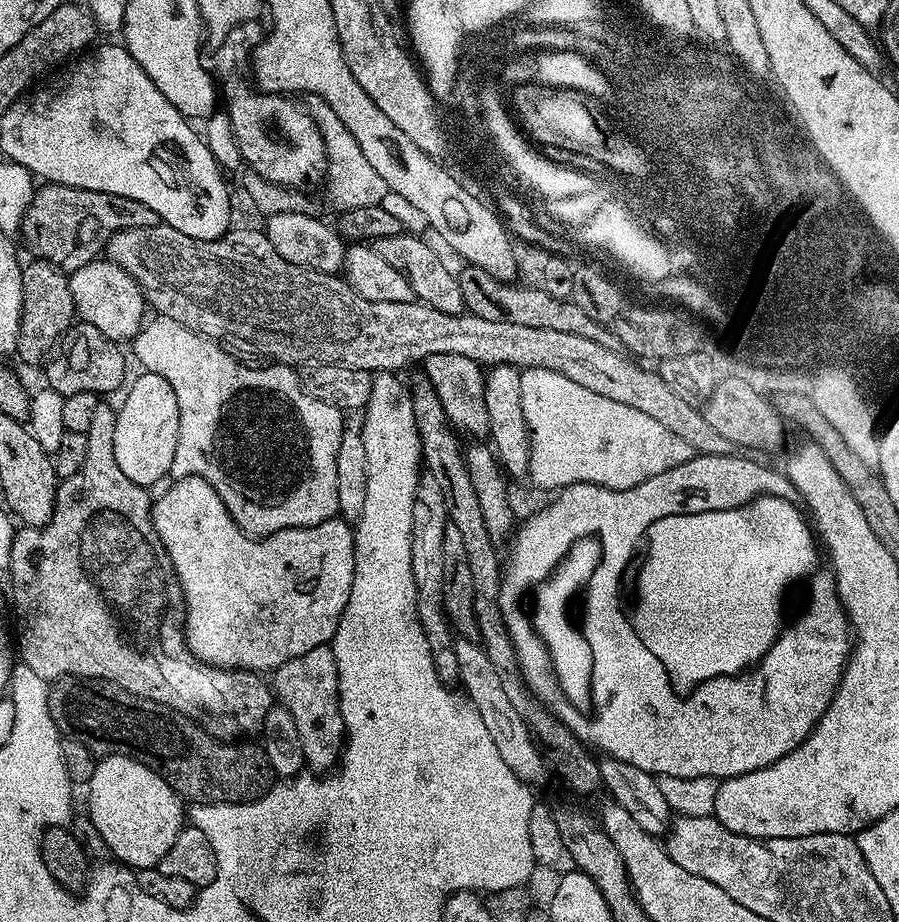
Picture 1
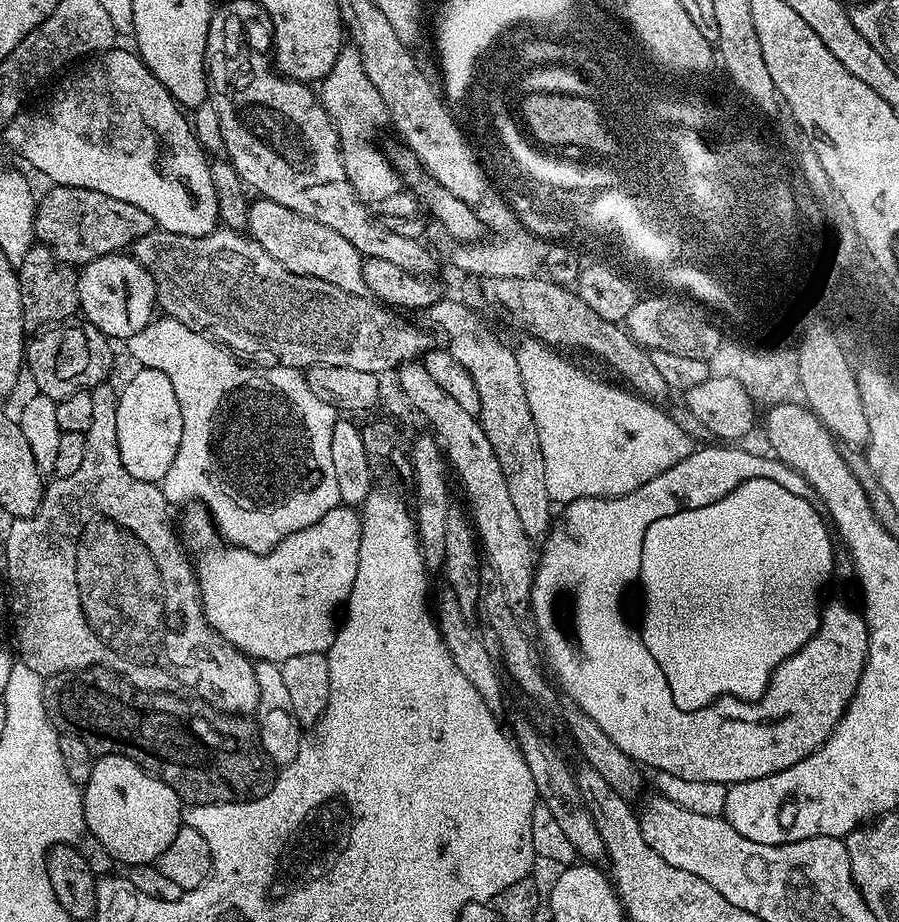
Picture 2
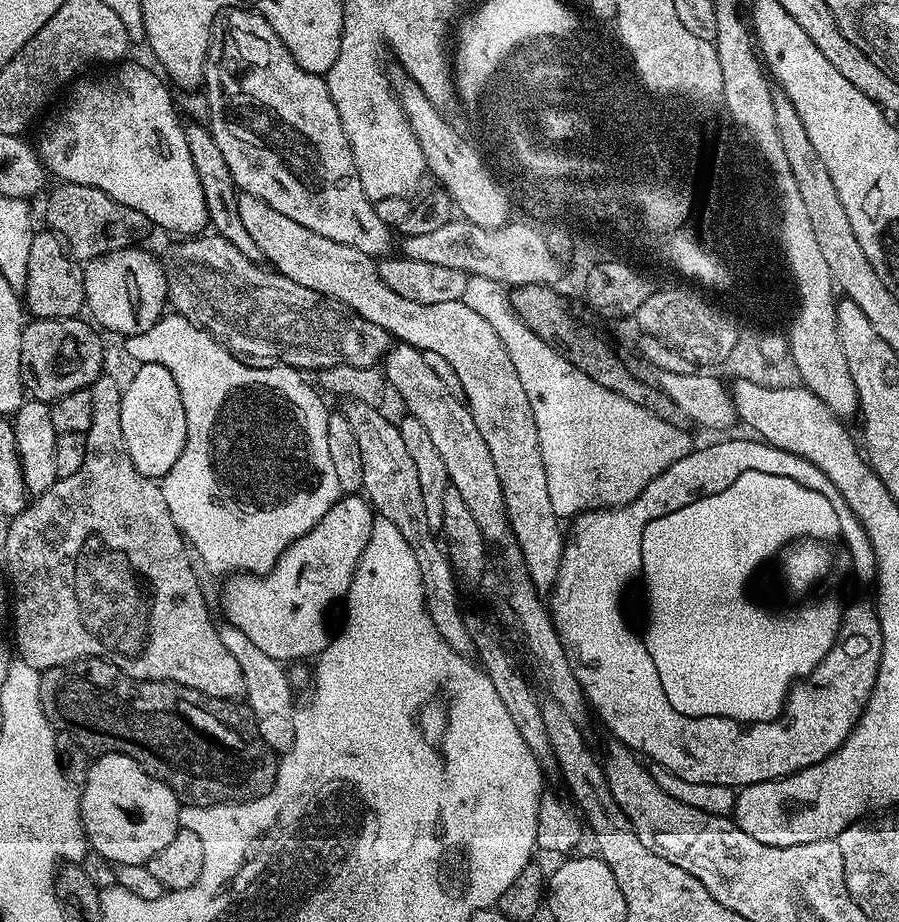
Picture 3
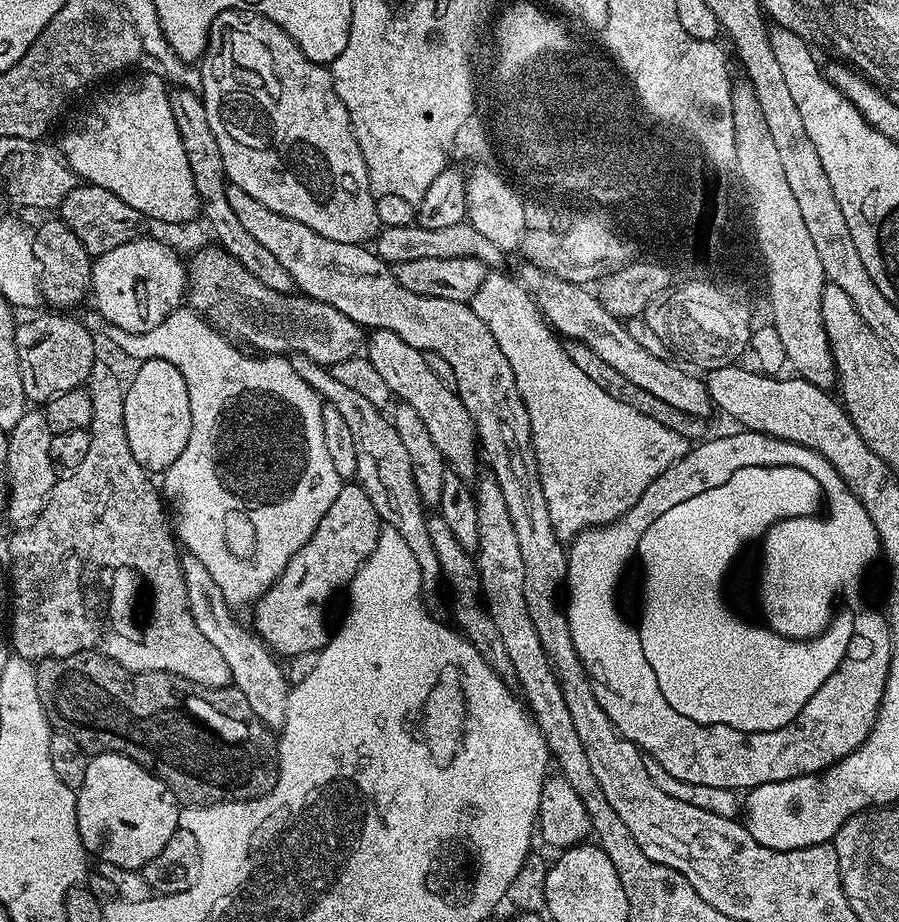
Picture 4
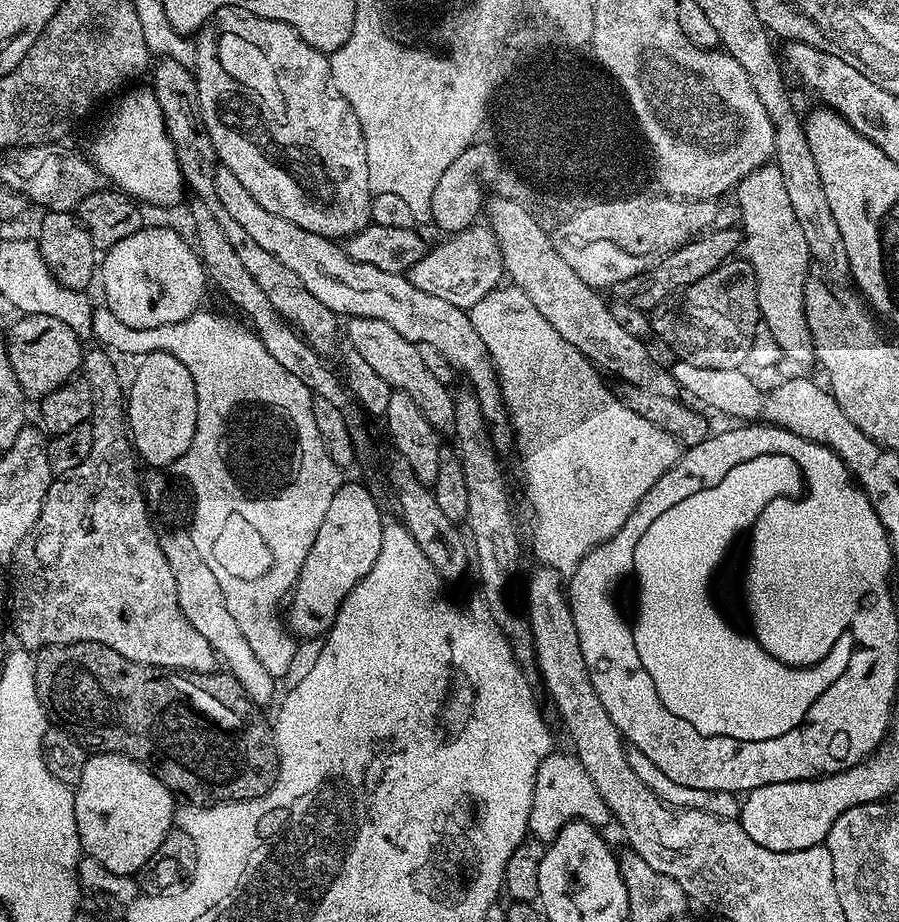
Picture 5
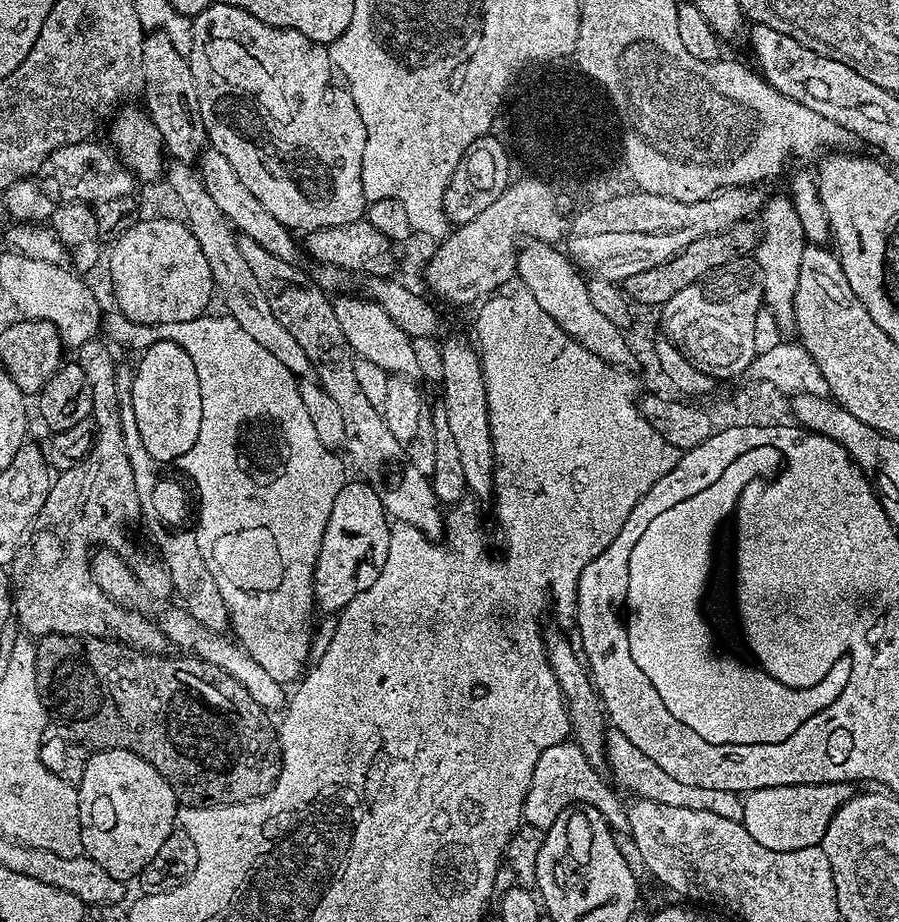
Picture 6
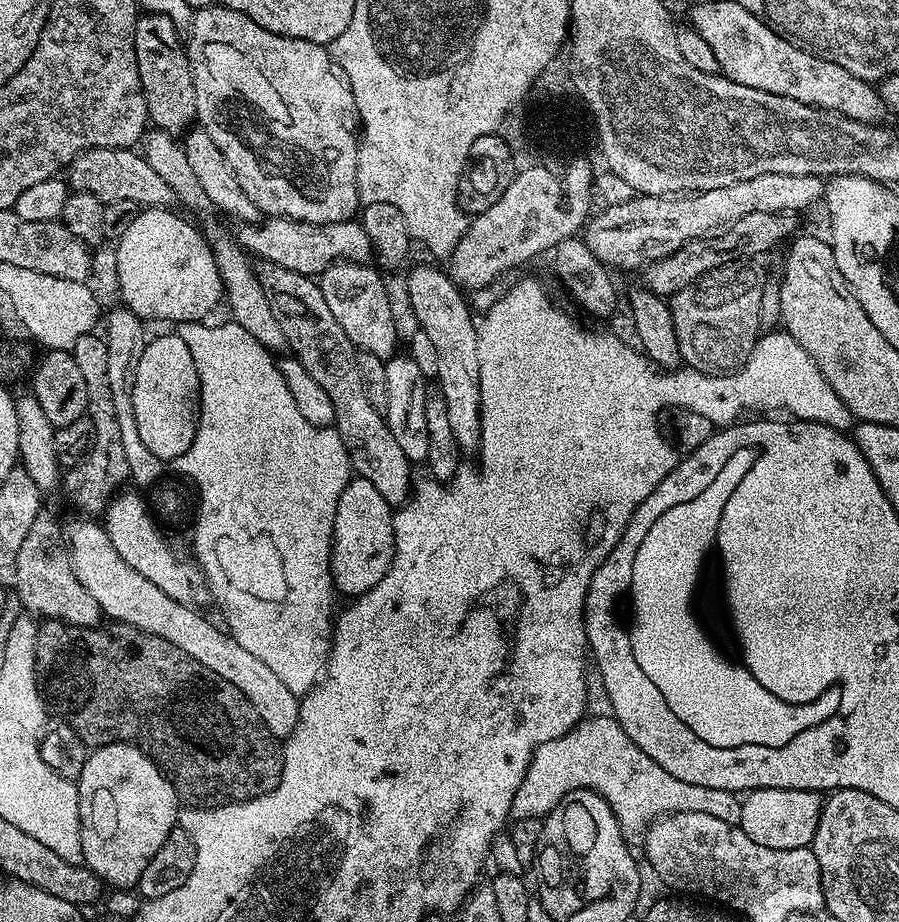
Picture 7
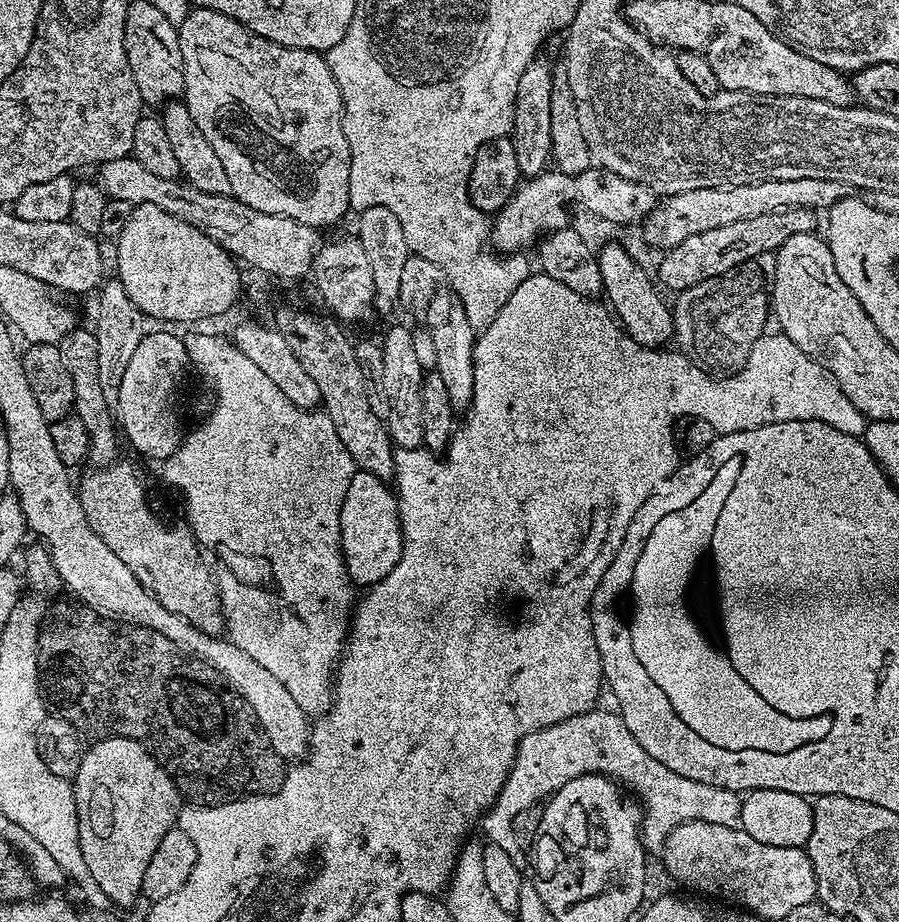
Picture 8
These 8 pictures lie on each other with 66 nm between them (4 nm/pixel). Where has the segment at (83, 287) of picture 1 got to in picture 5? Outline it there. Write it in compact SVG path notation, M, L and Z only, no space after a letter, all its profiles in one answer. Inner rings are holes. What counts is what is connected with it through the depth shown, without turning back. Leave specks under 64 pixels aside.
M145 226L103 253L98 264L98 284L100 280L100 288L104 291L103 303L118 317L118 322L146 330L150 326L182 322L196 313L203 305L200 303L204 300L204 291L210 288L210 281L199 251L189 241L188 244L172 228Z

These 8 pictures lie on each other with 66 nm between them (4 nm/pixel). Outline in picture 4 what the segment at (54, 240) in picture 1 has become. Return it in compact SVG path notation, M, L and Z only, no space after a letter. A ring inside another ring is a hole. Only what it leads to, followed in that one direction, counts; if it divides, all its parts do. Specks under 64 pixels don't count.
M87 182L77 183L76 188L66 194L59 206L58 216L66 226L70 226L78 242L86 246L89 256L93 258L106 254L106 250L114 250L114 246L139 240L145 235L146 217L141 212L134 210L134 206L126 206L118 194L110 194L110 190Z

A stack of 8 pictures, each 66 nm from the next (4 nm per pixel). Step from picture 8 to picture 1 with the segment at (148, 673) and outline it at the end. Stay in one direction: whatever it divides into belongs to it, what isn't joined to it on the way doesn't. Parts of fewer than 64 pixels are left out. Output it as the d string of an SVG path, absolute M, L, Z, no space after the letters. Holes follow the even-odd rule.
M66 676L63 680L51 681L48 701L50 718L54 718L61 737L82 742L82 746L86 746L86 750L93 752L97 758L129 756L142 762L142 766L154 770L154 774L162 777L176 791L181 801L189 805L250 804L274 787L274 773L259 743L236 742L228 745L211 736L189 716L178 714L158 702L138 698L130 694L130 690L122 690L122 686L108 680L81 680L75 676Z

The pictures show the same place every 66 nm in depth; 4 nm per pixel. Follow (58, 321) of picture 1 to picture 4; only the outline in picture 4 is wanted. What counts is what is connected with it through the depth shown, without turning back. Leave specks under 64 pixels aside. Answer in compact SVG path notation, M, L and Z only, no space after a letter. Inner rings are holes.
M59 218L44 220L40 225L35 225L32 245L36 266L40 269L40 294L45 305L53 304L56 310L72 310L75 304L89 299L93 257L89 256L86 246L78 242L70 226L66 226Z

